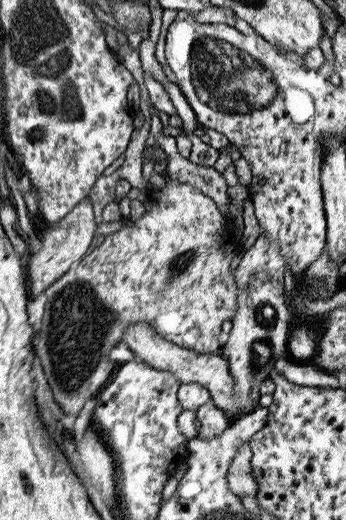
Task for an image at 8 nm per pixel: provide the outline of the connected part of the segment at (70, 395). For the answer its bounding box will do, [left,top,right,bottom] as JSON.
[32,180,242,418]

